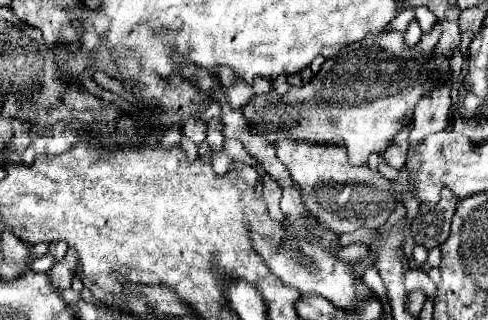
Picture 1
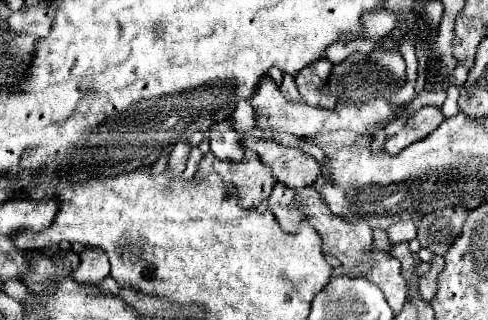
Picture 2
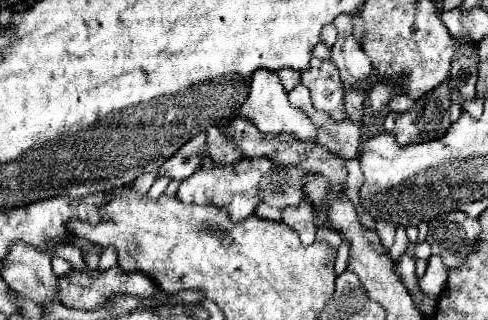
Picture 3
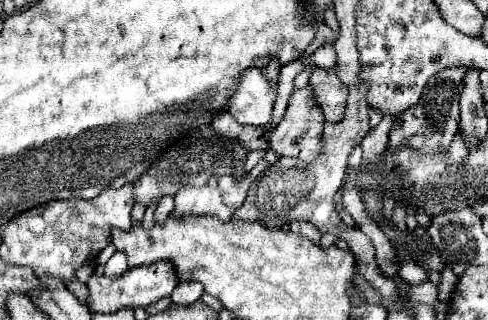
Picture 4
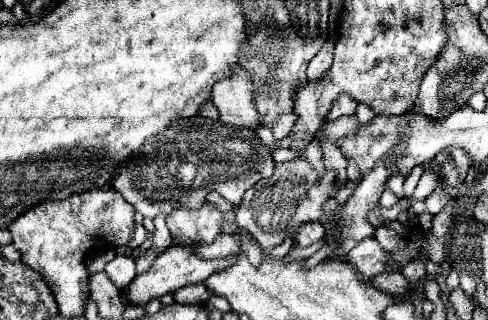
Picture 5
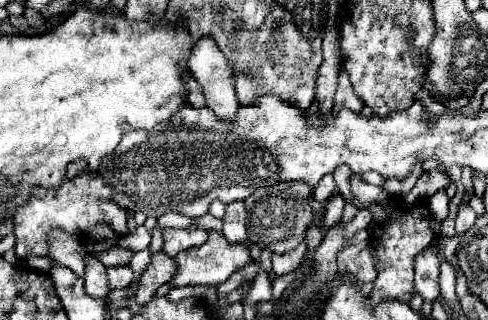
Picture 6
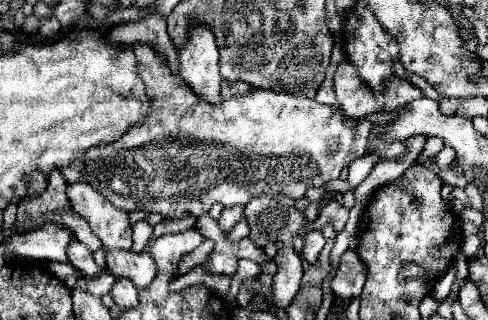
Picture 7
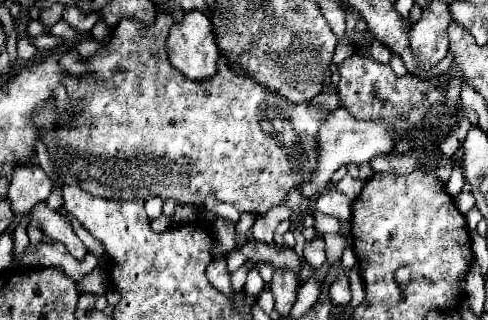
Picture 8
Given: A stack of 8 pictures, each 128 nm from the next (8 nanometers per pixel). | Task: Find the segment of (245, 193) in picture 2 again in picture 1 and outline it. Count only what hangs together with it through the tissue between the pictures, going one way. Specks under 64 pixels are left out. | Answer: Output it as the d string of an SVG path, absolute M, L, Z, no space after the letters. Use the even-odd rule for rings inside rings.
M226 138L224 140L224 146L222 150L218 152L212 152L212 166L214 166L214 172L216 174L226 174L234 168L240 168L240 166L254 166L256 160L244 150L242 142L240 140L234 140L234 138Z

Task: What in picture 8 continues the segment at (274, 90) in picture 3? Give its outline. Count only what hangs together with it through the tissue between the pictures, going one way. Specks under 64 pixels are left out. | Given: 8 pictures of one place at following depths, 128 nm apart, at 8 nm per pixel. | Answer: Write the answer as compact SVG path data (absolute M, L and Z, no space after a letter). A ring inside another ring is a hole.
M192 10L184 16L182 24L174 24L170 28L168 34L168 58L170 64L180 70L186 78L202 82L202 80L210 80L216 70L218 70L218 48L214 42L214 34L212 34L212 22L208 20L208 16L200 10Z

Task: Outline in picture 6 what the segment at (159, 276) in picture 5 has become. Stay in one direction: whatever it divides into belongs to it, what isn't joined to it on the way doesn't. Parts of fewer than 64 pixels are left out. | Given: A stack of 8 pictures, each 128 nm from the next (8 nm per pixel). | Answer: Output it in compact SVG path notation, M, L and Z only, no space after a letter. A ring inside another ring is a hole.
M210 230L210 238L196 248L188 248L172 258L176 262L176 274L168 282L170 288L178 286L194 286L194 284L206 284L206 286L216 286L224 280L230 278L230 274L238 272L246 264L252 262L252 256L248 252L246 244L230 244L222 234Z

